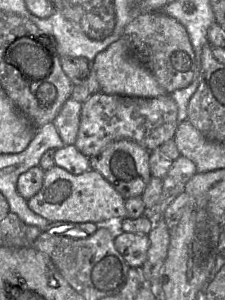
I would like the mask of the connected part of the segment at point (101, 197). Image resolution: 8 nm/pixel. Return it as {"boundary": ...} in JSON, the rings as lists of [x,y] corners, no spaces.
{"boundary":[[[53,166],[44,173],[40,191],[27,200],[28,207],[49,223],[95,223],[97,225],[116,223],[127,217],[125,199],[97,171],[89,169],[80,175],[73,175],[65,169]]]}

